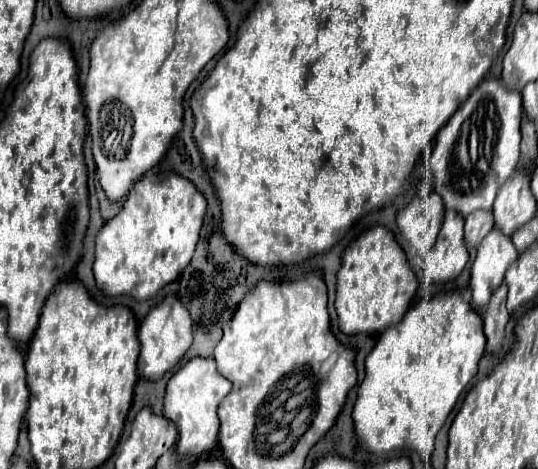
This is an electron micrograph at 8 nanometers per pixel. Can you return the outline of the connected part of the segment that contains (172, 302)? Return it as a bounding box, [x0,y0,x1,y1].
[139,295,193,379]

